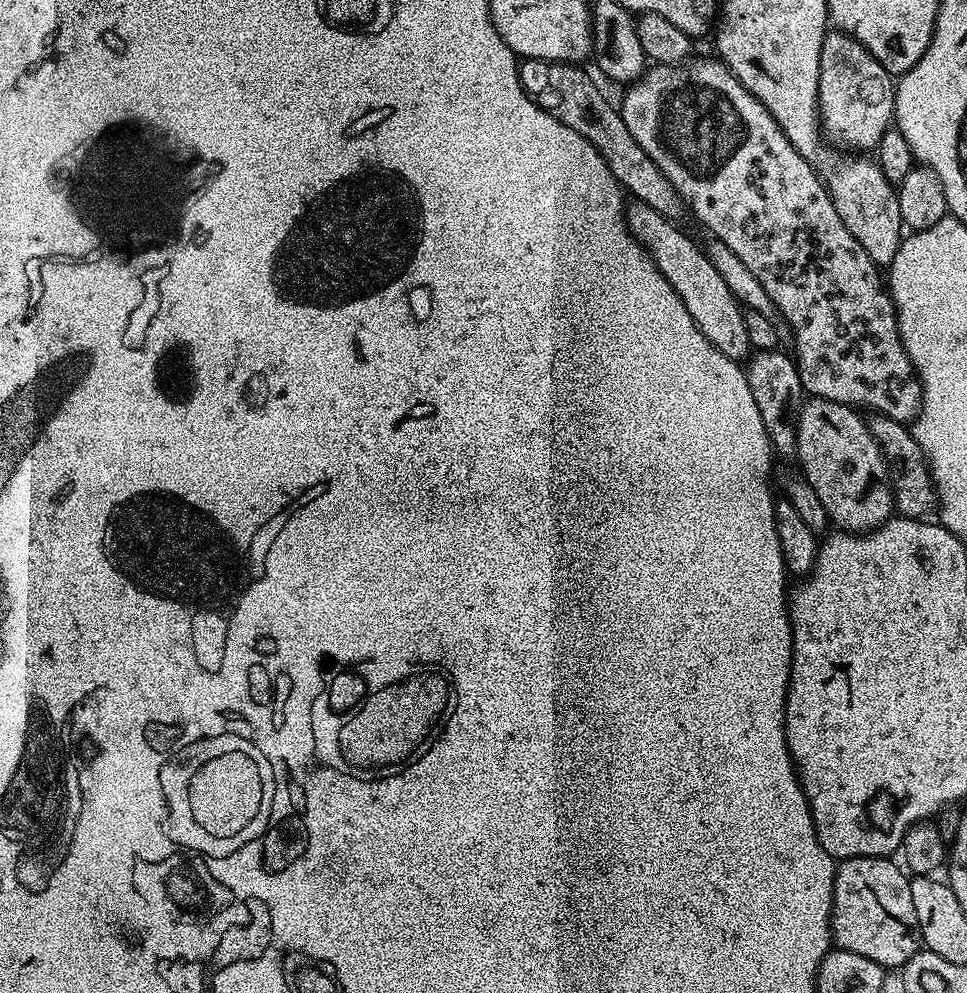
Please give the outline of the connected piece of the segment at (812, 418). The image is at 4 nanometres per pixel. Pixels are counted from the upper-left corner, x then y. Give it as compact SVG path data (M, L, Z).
M812 398L801 408L800 423L796 428L795 453L800 456L799 471L814 490L814 494L818 494L824 507L823 515L829 516L836 523L837 529L853 534L874 532L893 519L892 507L898 499L894 491L894 477L884 451L872 433L869 421L860 416L863 415L847 404Z

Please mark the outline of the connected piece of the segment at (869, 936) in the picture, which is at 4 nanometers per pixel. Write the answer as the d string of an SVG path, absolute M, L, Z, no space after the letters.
M883 856L840 860L832 911L835 947L862 954L862 958L870 958L886 970L899 969L922 948L918 910L914 908L914 894L910 894L912 881L909 873L894 861Z

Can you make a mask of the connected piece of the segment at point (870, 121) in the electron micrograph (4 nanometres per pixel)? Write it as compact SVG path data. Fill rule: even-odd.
M829 30L824 33L822 42L818 88L823 131L837 145L875 149L882 134L893 123L896 110L894 77L884 69L882 62L849 32Z

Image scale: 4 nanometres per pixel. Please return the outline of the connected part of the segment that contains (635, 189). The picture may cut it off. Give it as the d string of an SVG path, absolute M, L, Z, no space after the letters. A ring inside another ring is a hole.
M562 60L519 61L520 85L526 94L540 108L545 108L554 118L558 118L572 130L578 130L602 154L604 161L612 167L616 179L629 193L637 196L637 201L652 207L666 219L675 222L686 214L686 201L670 178L652 161L650 154L638 146L634 134L626 126L623 115L600 93L600 88L576 64L565 64Z

